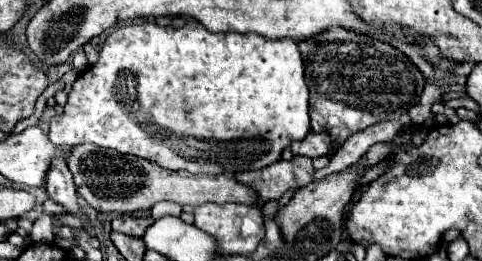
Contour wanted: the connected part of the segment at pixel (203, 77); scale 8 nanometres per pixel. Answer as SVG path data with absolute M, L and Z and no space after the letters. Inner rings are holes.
M189 21L183 27L161 27L155 23L139 23L139 25L123 25L115 29L103 43L99 51L99 61L85 69L69 91L69 101L63 109L63 115L51 119L49 139L59 145L75 147L79 143L95 143L97 147L115 149L119 153L137 155L143 159L151 159L165 169L181 171L185 169L191 175L227 175L233 177L239 171L263 169L275 161L279 161L281 151L287 149L293 141L303 141L309 135L309 87L305 83L303 59L299 55L297 43L293 39L277 39L269 41L259 35L239 35L239 33L211 33L201 23Z

